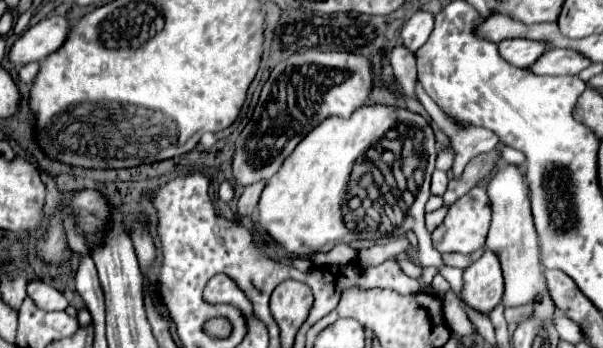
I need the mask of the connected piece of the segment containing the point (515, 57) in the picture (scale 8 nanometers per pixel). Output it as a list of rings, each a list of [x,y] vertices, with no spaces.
[[[505,39],[499,43],[499,53],[505,61],[513,63],[515,67],[531,67],[549,47],[549,43],[533,41],[533,39]]]

